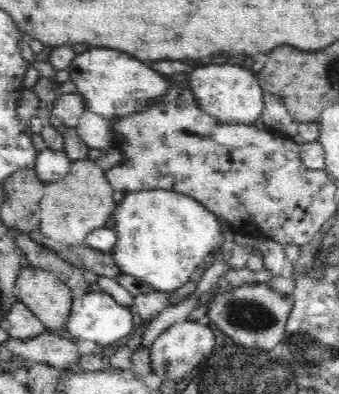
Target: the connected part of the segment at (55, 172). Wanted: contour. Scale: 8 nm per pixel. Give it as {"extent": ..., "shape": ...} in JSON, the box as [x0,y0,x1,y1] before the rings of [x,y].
{"extent":[34,149,73,183],"shape":[[[46,149],[38,153],[34,169],[42,183],[56,183],[65,178],[72,163],[73,160],[66,155],[64,150]]]}

